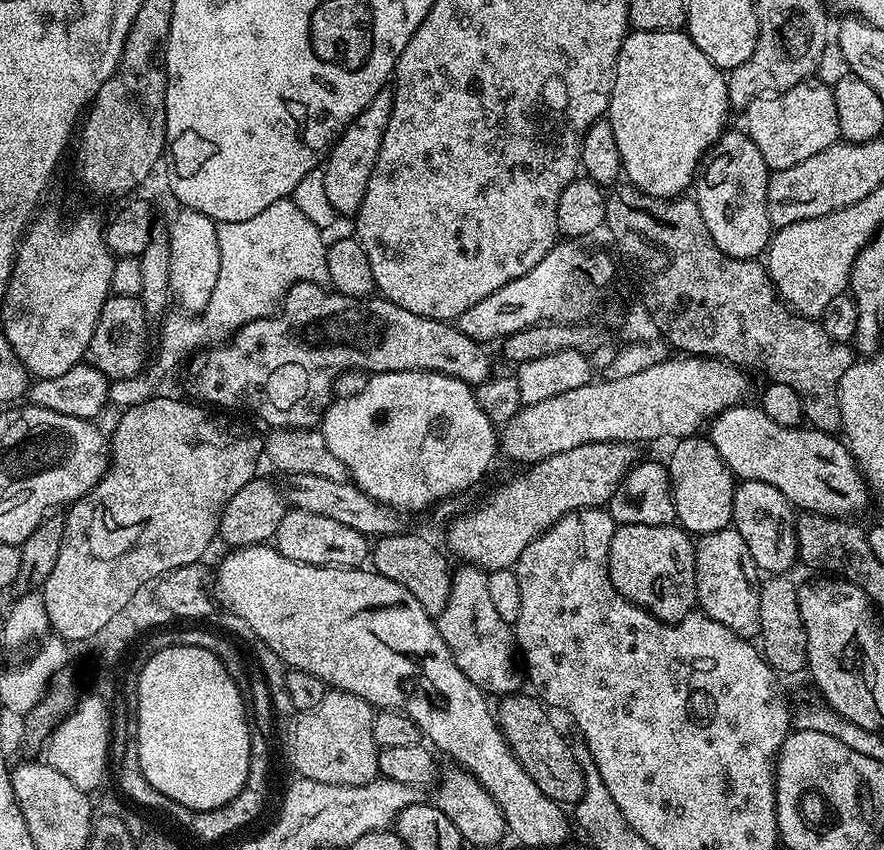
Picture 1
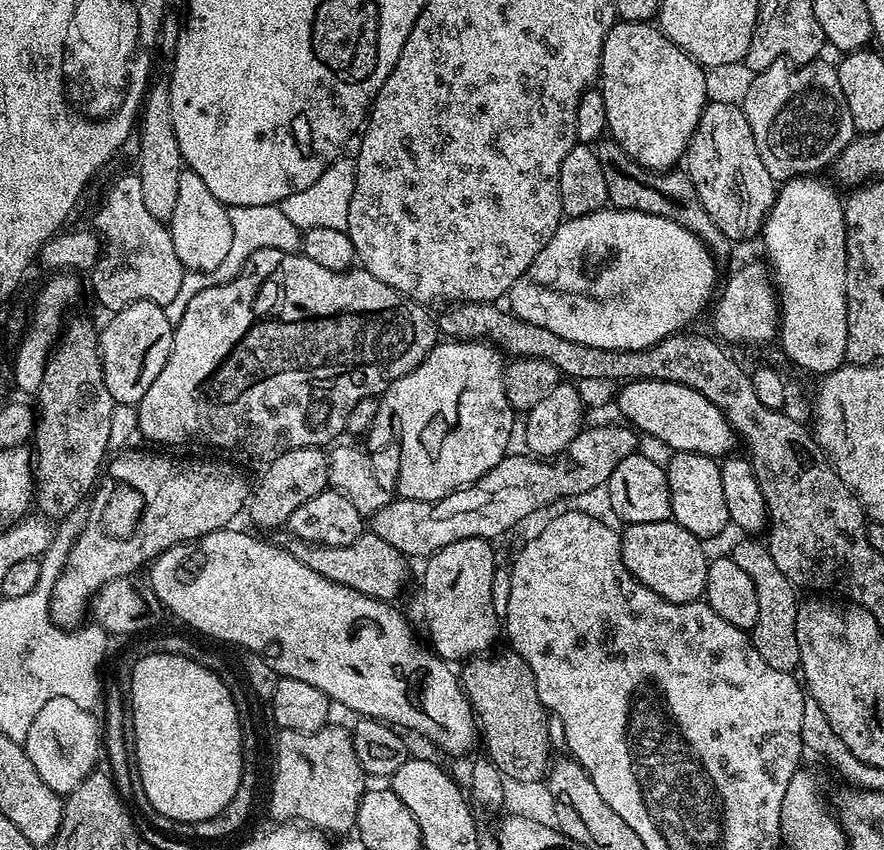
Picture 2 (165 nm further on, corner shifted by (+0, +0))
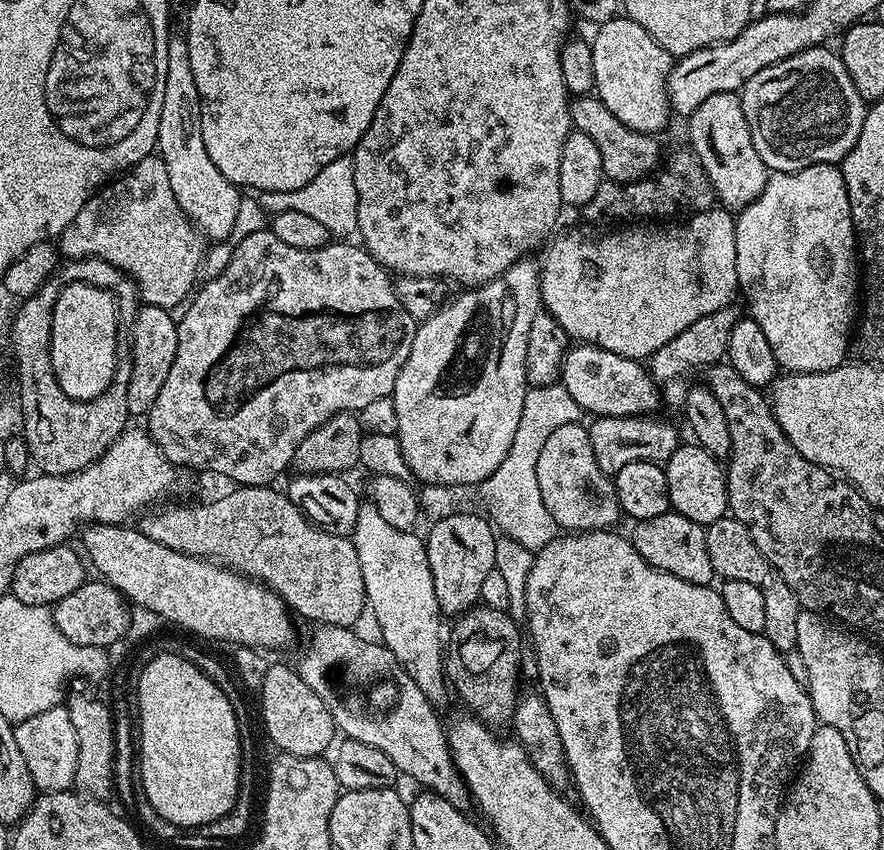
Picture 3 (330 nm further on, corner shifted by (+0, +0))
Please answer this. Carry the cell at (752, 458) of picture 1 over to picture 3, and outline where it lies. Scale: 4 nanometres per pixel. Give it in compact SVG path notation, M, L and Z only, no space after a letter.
M577 343L564 356L560 380L570 390L574 402L585 413L597 416L642 416L655 413L660 404L660 392L652 373L639 360L597 348L595 344Z

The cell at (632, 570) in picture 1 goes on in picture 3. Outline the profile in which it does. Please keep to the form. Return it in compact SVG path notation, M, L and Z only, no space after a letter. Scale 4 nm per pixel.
M671 510L658 514L658 518L646 518L635 521L631 525L630 539L634 550L650 562L658 570L666 574L674 574L674 578L682 578L691 584L711 585L714 573L710 566L710 554L706 554L705 525L690 522L682 514Z

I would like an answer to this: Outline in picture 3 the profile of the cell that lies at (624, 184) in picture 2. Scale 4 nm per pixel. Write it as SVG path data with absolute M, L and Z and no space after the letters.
M595 95L575 97L571 101L572 127L577 132L586 134L586 138L594 141L598 146L598 154L602 158L602 170L609 180L616 180L619 184L629 184L632 180L641 179L642 174L651 174L661 167L660 144L651 132L630 130Z

